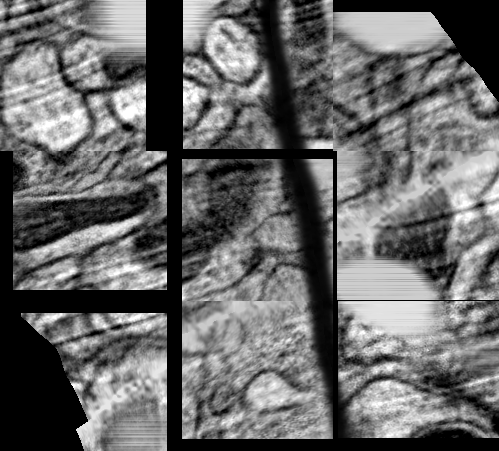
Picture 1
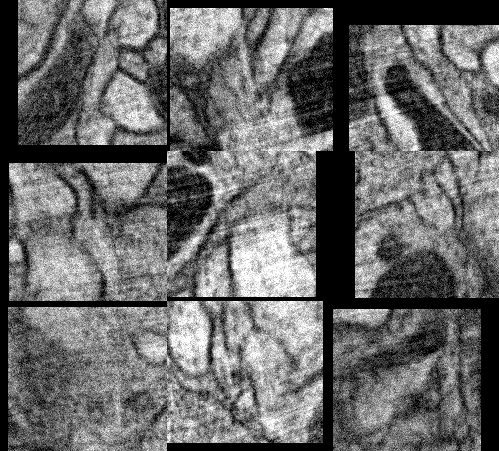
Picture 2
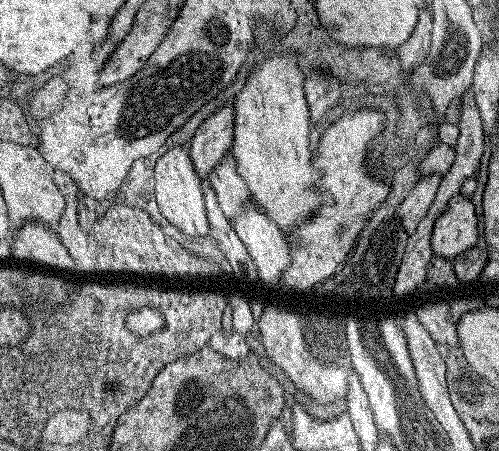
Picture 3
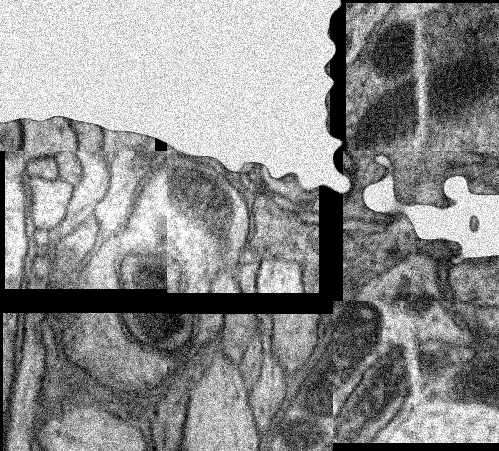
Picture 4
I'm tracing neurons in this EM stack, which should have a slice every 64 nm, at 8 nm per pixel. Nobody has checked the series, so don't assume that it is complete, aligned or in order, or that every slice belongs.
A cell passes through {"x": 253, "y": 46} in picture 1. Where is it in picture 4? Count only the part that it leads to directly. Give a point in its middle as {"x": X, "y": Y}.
{"x": 48, "y": 209}

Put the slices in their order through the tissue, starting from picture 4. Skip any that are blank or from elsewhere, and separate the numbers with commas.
4, 3, 2, 1

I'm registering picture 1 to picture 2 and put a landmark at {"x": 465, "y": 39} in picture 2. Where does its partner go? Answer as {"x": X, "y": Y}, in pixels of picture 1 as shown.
{"x": 106, "y": 133}

